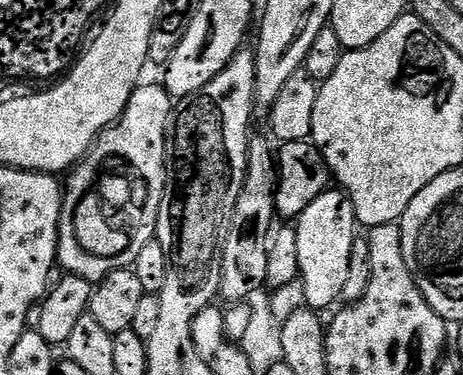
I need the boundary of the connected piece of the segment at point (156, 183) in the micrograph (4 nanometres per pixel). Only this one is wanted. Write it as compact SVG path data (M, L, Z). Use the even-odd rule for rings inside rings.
M141 84L130 96L122 116L104 130L91 150L76 163L74 169L67 175L66 184L98 184L100 174L112 170L114 152L128 158L128 190L134 202L128 204L128 210L136 212L159 212L166 184L166 140L168 127L174 113L174 99L163 85L147 86Z

